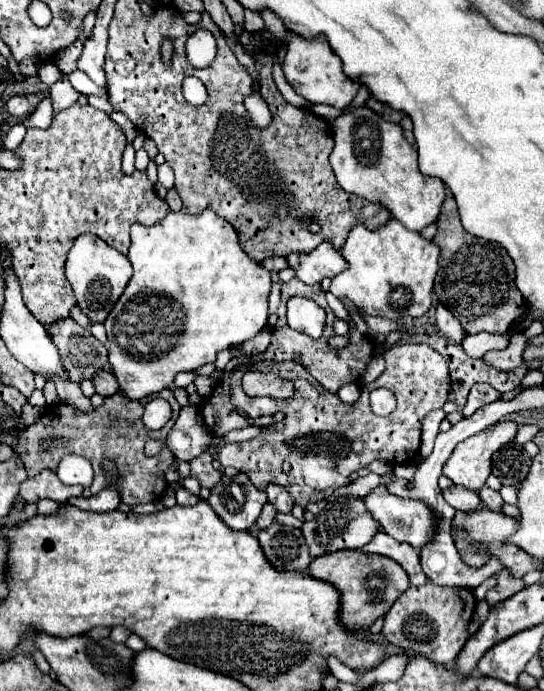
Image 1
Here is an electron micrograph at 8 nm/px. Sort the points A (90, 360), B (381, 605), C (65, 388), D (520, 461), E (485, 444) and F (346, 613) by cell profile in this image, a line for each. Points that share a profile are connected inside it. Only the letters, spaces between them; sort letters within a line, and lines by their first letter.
A
B F
C
D
E

